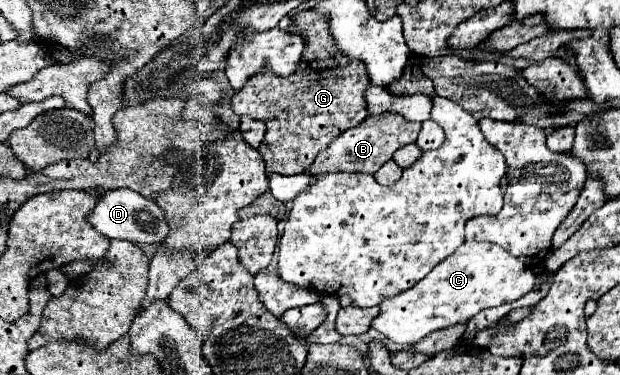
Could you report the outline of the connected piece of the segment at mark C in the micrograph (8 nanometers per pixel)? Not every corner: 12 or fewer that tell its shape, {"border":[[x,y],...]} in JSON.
{"border":[[464,242],[372,328],[396,344],[522,298],[534,272],[502,246]]}

